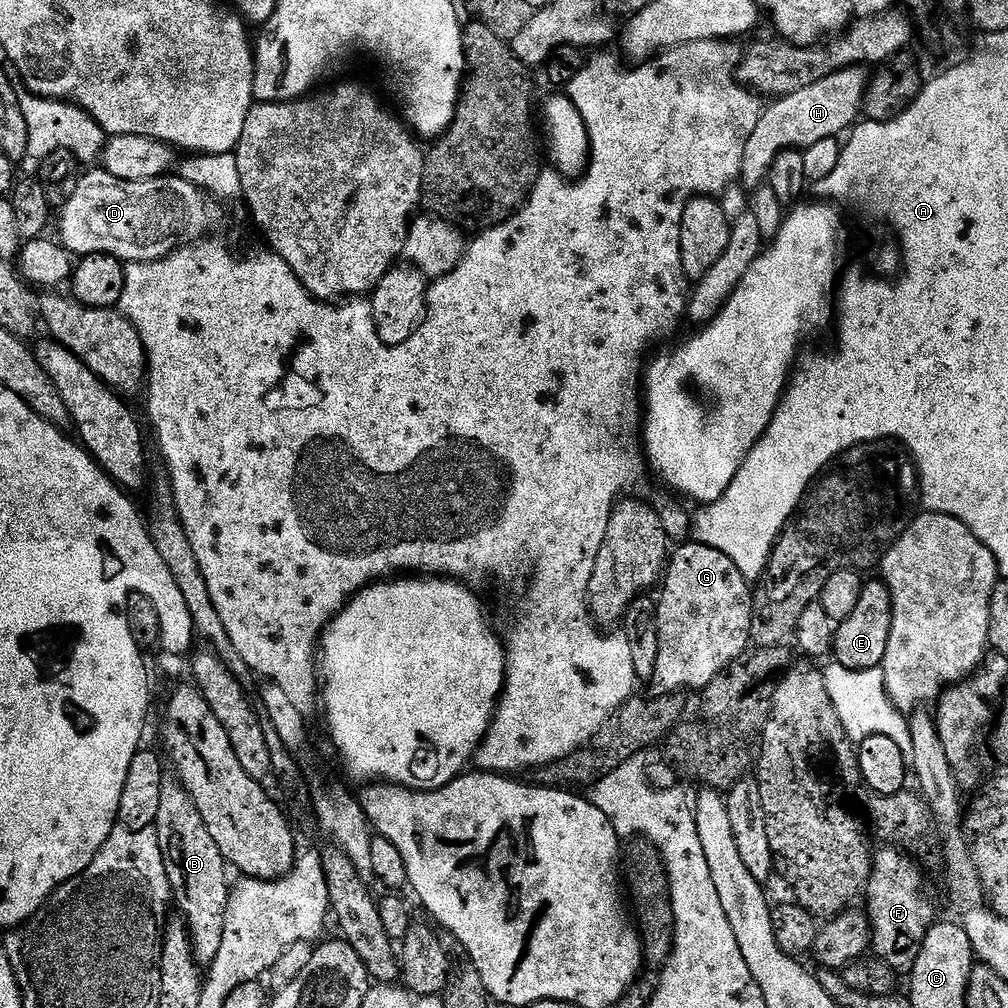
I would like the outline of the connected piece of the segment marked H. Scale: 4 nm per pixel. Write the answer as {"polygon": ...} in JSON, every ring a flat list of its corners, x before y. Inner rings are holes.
{"polygon":[[860,66,843,68,814,82,814,86,802,86,802,90,794,90,794,94,773,99,769,103,772,105,761,111,758,126,754,126,754,134,750,134,750,142,746,144,740,171,743,187,755,190,763,185,770,174,770,166,774,166,774,158,786,150,805,150,822,139,843,137,857,123,864,106,870,79,869,73,864,71]]}

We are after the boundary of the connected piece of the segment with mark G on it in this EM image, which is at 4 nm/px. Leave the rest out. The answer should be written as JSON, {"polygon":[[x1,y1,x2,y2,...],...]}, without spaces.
{"polygon":[[695,542,671,553,662,577,663,588,664,593,655,605,658,662,650,687,661,696,681,694,687,688,703,690,743,652,749,651,753,589,742,570,738,570,722,550]]}

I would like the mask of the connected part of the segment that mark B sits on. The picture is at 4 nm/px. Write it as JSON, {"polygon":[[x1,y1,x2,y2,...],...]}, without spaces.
{"polygon":[[168,774,164,777,162,802,158,805,158,818,154,827,162,846,175,907,180,907,179,915,188,926,196,961,201,969,207,970,221,949,230,891,229,869,214,838,210,838,210,830,206,830,206,822,202,822,202,814,198,814,198,806,194,806,194,798,190,798,190,794,184,789,184,783,175,775]]}

